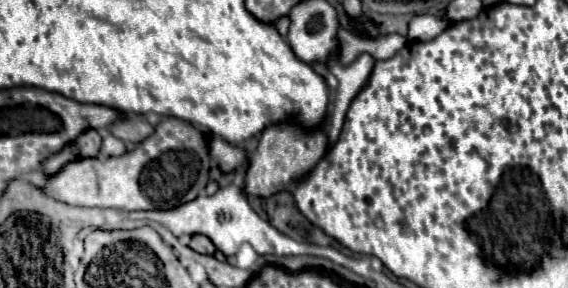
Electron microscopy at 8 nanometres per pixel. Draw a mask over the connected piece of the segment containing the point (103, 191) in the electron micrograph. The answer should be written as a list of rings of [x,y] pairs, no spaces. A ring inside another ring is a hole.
[[[163,119],[155,125],[155,133],[135,151],[109,159],[75,159],[59,173],[49,175],[41,191],[61,203],[101,209],[173,209],[193,201],[209,181],[211,157],[199,127],[179,119]]]

